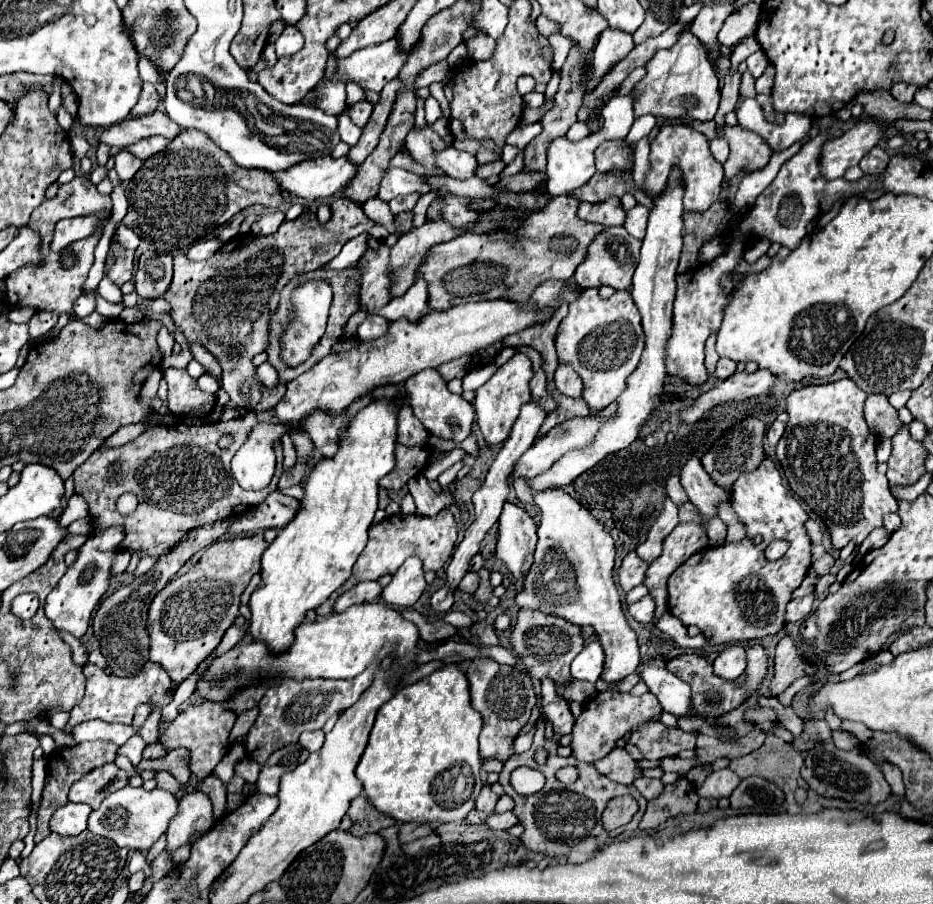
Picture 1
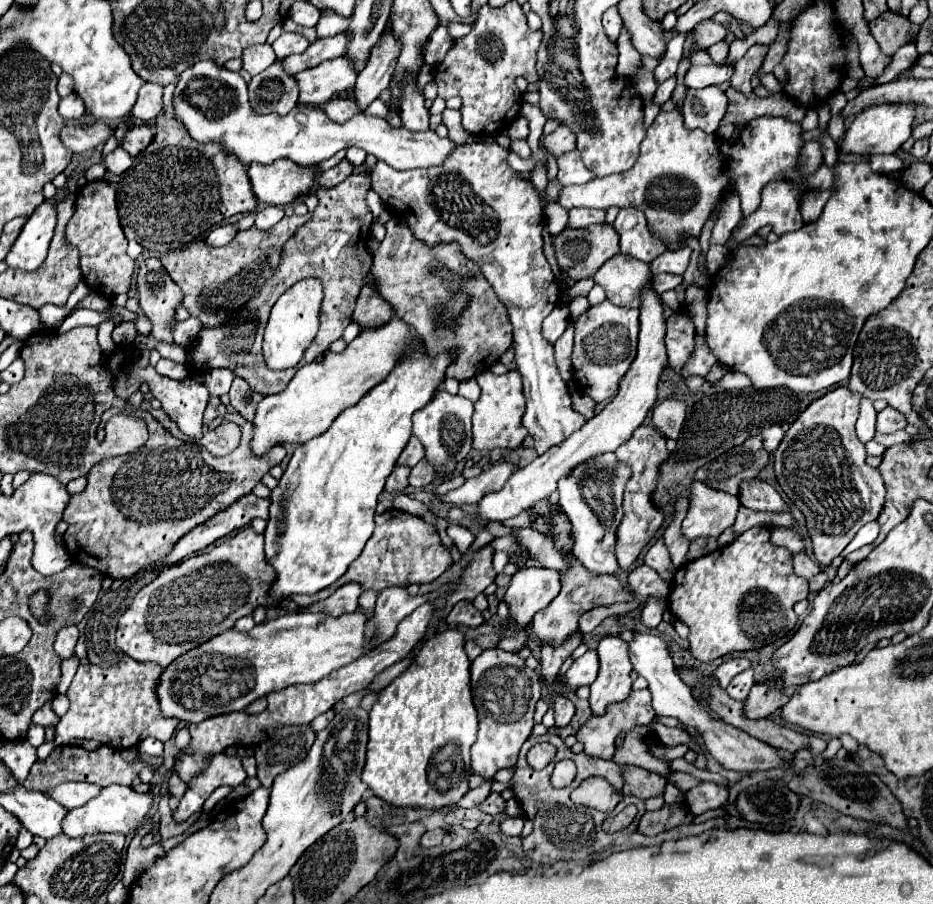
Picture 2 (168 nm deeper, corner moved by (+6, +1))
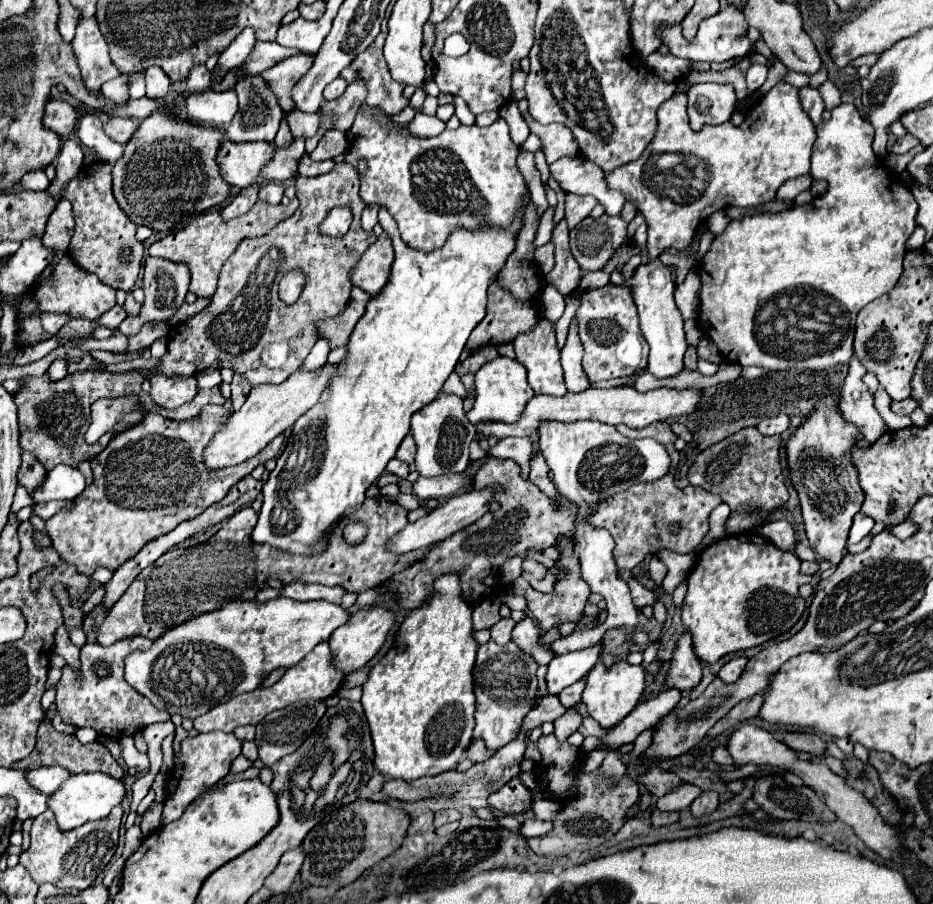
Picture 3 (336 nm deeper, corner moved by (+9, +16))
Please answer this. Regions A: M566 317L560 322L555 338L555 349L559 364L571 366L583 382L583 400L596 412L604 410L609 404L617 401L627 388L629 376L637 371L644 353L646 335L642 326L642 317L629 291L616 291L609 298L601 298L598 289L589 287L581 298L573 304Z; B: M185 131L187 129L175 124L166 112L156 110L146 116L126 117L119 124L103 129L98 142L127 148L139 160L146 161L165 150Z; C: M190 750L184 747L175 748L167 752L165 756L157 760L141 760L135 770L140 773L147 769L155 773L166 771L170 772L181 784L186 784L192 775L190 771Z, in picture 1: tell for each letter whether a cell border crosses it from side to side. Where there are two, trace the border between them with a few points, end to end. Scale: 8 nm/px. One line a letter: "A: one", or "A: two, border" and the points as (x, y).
A: one
B: two, border (170, 141), (162, 135), (153, 135), (126, 147)
C: one

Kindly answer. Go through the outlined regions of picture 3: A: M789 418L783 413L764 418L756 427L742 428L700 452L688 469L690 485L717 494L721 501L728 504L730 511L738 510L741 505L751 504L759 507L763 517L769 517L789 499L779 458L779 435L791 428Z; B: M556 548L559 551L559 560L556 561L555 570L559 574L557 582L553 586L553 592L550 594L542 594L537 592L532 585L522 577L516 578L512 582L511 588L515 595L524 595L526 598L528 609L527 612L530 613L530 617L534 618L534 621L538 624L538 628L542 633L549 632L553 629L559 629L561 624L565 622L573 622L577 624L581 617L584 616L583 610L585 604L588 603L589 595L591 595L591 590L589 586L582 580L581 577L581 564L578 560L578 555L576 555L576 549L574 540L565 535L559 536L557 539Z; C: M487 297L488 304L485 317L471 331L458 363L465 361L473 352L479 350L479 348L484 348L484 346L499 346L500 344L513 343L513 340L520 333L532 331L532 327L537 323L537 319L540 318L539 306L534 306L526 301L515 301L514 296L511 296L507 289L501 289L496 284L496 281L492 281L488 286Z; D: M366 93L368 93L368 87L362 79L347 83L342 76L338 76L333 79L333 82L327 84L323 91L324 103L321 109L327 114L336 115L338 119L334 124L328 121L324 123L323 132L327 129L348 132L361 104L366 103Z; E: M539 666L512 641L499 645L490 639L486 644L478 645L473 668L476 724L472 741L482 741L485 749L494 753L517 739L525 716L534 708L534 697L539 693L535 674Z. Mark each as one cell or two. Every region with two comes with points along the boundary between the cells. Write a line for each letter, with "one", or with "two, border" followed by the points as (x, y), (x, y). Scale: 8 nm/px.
A: two, border (757, 427), (757, 430), (762, 435), (778, 435)
B: one
C: one
D: two, border (348, 83), (338, 97), (330, 101), (324, 101)
E: one

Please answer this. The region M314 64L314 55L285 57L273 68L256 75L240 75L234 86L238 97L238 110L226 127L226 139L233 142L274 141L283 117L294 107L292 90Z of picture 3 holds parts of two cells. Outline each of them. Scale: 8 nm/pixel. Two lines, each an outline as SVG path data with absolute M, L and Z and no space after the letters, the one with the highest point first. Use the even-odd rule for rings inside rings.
M302 55L285 57L285 60L278 61L273 68L268 68L262 72L262 79L267 86L274 91L278 98L278 103L284 112L289 112L294 107L292 90L294 85L301 81L302 76L310 70L314 64L314 55Z
M262 73L240 75L234 86L238 97L238 110L226 127L226 139L233 142L274 141L286 112L281 109L274 91L262 79Z

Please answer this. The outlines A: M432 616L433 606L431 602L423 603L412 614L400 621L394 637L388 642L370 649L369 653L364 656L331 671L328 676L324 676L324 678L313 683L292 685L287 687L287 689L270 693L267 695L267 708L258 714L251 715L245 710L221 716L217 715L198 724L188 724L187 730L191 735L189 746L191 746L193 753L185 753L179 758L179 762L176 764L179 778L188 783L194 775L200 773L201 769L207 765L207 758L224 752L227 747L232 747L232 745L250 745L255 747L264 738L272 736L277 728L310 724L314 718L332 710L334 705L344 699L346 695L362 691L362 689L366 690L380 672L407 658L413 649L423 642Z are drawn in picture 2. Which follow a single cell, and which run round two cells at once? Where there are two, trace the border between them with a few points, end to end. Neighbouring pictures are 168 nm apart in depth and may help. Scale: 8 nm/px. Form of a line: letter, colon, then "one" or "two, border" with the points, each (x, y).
A: one

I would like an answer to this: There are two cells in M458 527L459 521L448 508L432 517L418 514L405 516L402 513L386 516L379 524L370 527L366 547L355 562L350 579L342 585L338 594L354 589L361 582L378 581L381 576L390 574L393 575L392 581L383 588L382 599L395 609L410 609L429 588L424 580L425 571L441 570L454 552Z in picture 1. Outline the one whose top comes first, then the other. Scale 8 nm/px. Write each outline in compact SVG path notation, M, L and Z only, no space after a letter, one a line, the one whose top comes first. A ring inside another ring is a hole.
M444 508L436 516L418 516L411 514L405 516L400 513L395 516L386 516L384 520L371 526L366 547L355 562L350 579L338 590L338 594L354 589L357 584L366 581L378 581L378 578L386 574L394 575L405 560L412 555L422 559L424 571L437 572L446 565L450 554L454 552L456 540L458 540L459 521Z
M409 556L393 575L392 581L383 588L382 599L395 609L411 608L424 596L428 585L424 580L425 571L419 556Z

